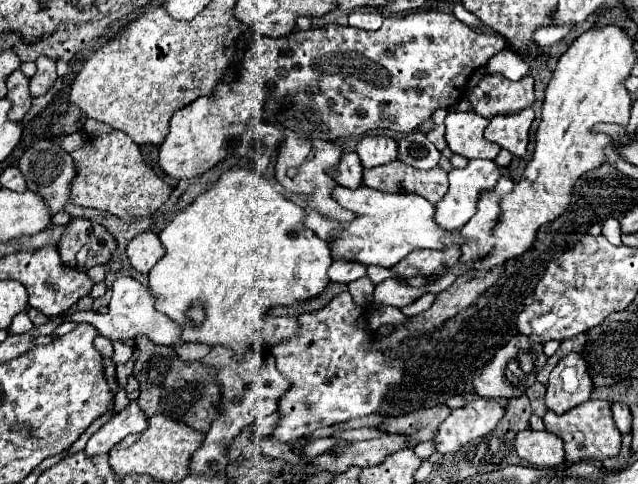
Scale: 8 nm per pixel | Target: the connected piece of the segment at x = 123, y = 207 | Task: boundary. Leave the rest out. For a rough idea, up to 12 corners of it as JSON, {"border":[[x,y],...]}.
{"border":[[123,131],[71,157],[71,201],[121,219],[155,213],[173,191]]}

